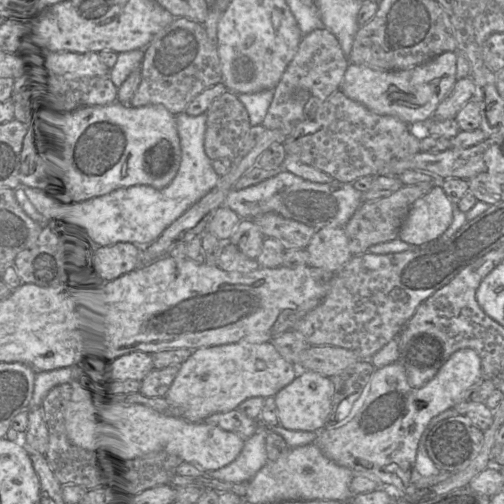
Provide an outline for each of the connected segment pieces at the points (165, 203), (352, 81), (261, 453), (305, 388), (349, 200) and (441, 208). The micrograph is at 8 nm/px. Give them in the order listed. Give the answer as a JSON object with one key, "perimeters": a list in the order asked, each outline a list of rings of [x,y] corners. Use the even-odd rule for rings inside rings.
{"perimeters":[[[[183,112],[175,117],[181,162],[176,176],[169,185],[162,189],[155,189],[149,185],[134,185],[116,189],[102,196],[68,202],[54,202],[41,194],[24,189],[26,197],[40,214],[43,226],[78,226],[83,230],[87,241],[92,244],[126,242],[145,249],[153,243],[190,206],[210,192],[220,178],[213,169],[212,160],[204,151],[206,114],[189,116]]],[[[456,51],[444,52],[420,65],[403,69],[380,71],[366,66],[349,64],[340,91],[379,115],[390,115],[411,125],[410,132],[419,135],[422,125],[432,119],[439,103],[450,93],[457,78]]],[[[261,425],[254,435],[247,438],[238,457],[230,464],[209,472],[209,476],[233,484],[249,482],[267,463],[267,428]]],[[[300,371],[298,376],[275,396],[279,425],[295,431],[319,432],[332,412],[333,383],[330,378],[313,371]]],[[[283,170],[258,184],[241,190],[231,190],[222,206],[233,210],[241,219],[253,219],[266,213],[276,213],[311,226],[317,231],[324,227],[344,227],[364,202],[362,195],[363,193],[352,183],[336,180],[331,183],[316,183]]],[[[439,184],[415,201],[399,232],[399,239],[422,245],[439,238],[453,219],[453,204]]]]}

